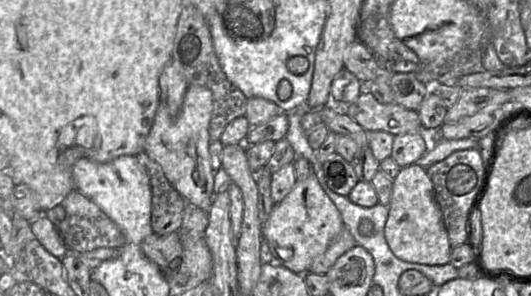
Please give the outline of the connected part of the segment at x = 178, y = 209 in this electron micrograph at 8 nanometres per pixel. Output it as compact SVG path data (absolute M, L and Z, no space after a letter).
M144 152L136 156L145 167L149 178L152 205L151 226L158 235L178 232L183 219L186 201L171 186L162 167L151 160Z

